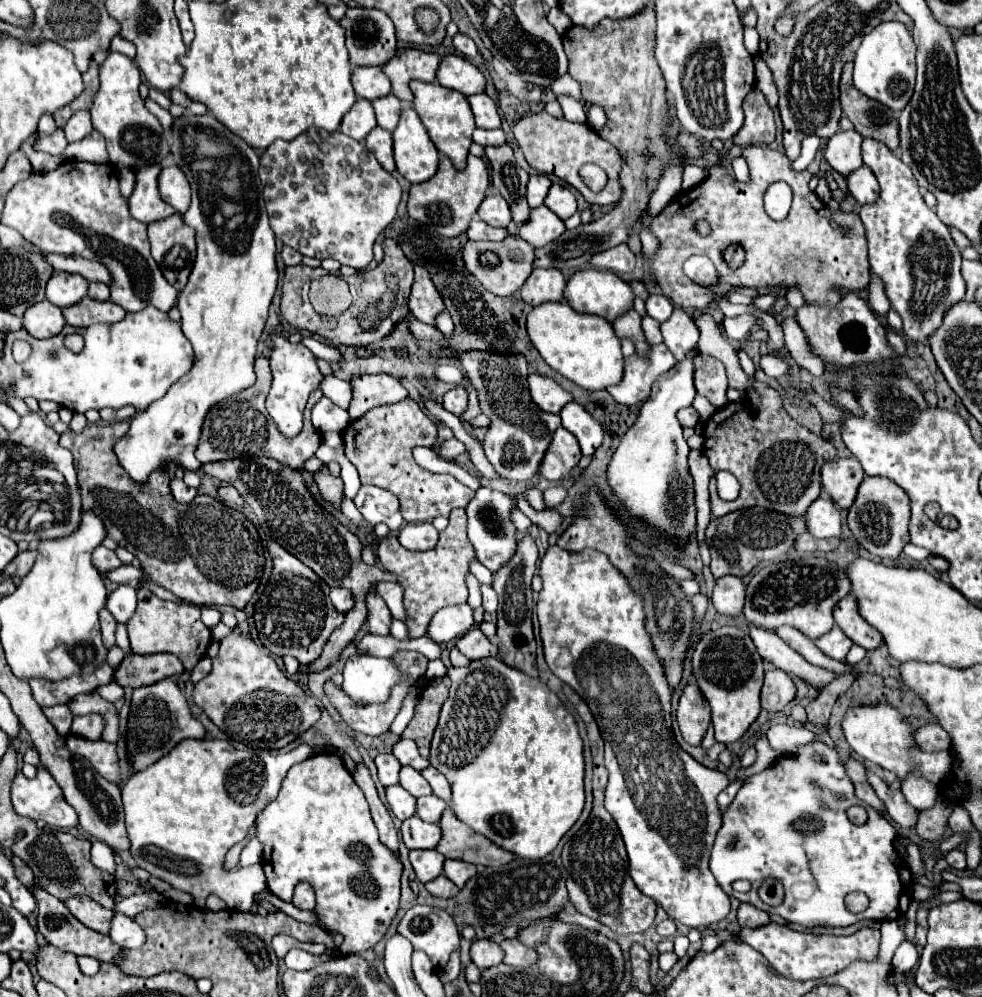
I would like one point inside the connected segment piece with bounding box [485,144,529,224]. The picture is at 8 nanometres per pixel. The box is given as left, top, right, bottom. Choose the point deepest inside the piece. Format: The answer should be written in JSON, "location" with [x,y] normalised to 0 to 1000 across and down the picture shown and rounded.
{"location":[517,180]}

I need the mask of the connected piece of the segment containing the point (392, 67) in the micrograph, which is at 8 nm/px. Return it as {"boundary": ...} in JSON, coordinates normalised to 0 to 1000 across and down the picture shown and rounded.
{"boundary":[[[412,48],[408,54],[396,60],[396,64],[390,66],[390,72],[398,80],[400,94],[412,104],[419,104],[421,94],[416,90],[416,82],[423,78],[431,82],[441,82],[445,66],[447,66],[445,54],[431,52],[425,48]]]}

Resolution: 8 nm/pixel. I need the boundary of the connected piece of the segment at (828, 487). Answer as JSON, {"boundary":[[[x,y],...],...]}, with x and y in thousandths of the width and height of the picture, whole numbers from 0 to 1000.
{"boundary":[[[856,459],[840,463],[836,469],[836,487],[856,510],[865,510],[871,502],[873,489],[881,473],[869,459]]]}

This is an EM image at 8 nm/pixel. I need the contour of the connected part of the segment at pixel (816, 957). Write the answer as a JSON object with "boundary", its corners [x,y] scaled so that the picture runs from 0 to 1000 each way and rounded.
{"boundary":[[[781,927],[775,931],[755,931],[755,941],[763,949],[767,949],[771,955],[775,955],[783,967],[797,977],[799,981],[808,983],[830,983],[838,979],[848,979],[869,967],[871,963],[879,965],[891,965],[895,957],[897,947],[897,935],[877,931],[867,939],[848,939],[848,937],[824,937],[824,935],[812,935],[795,927]]]}

